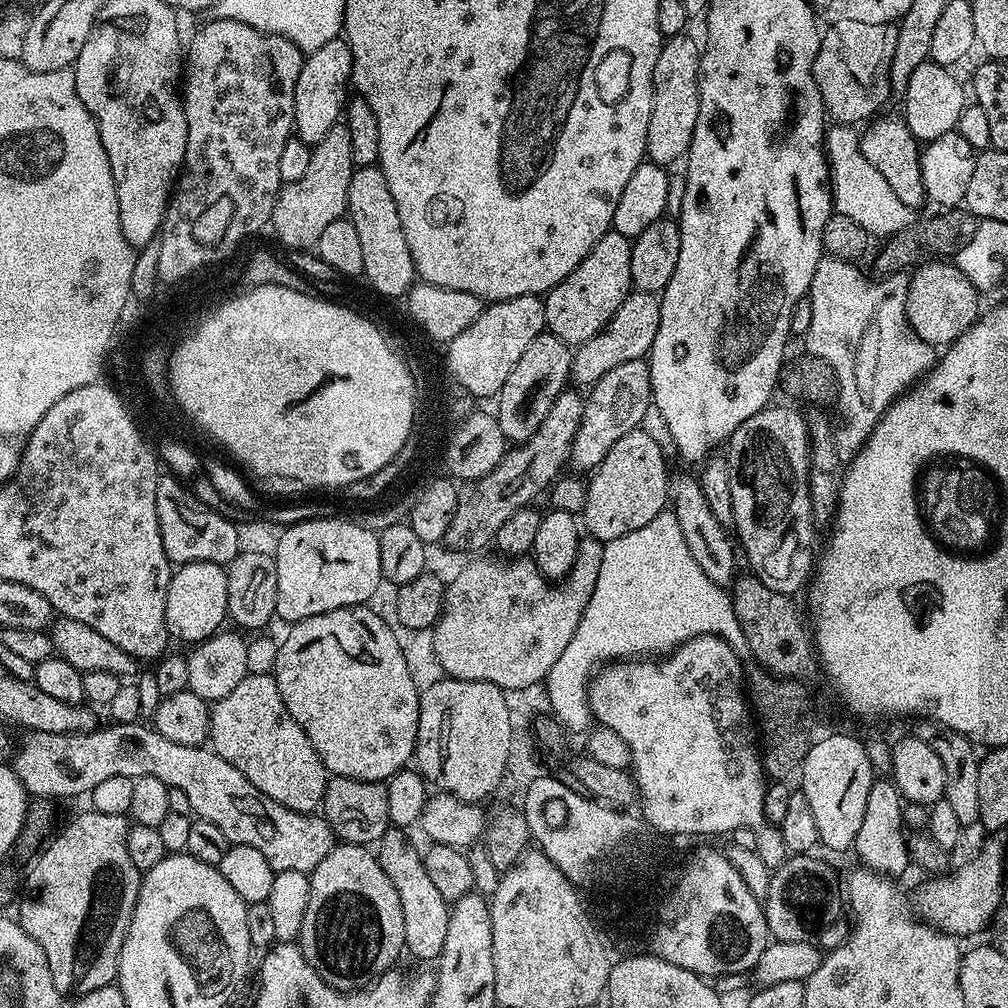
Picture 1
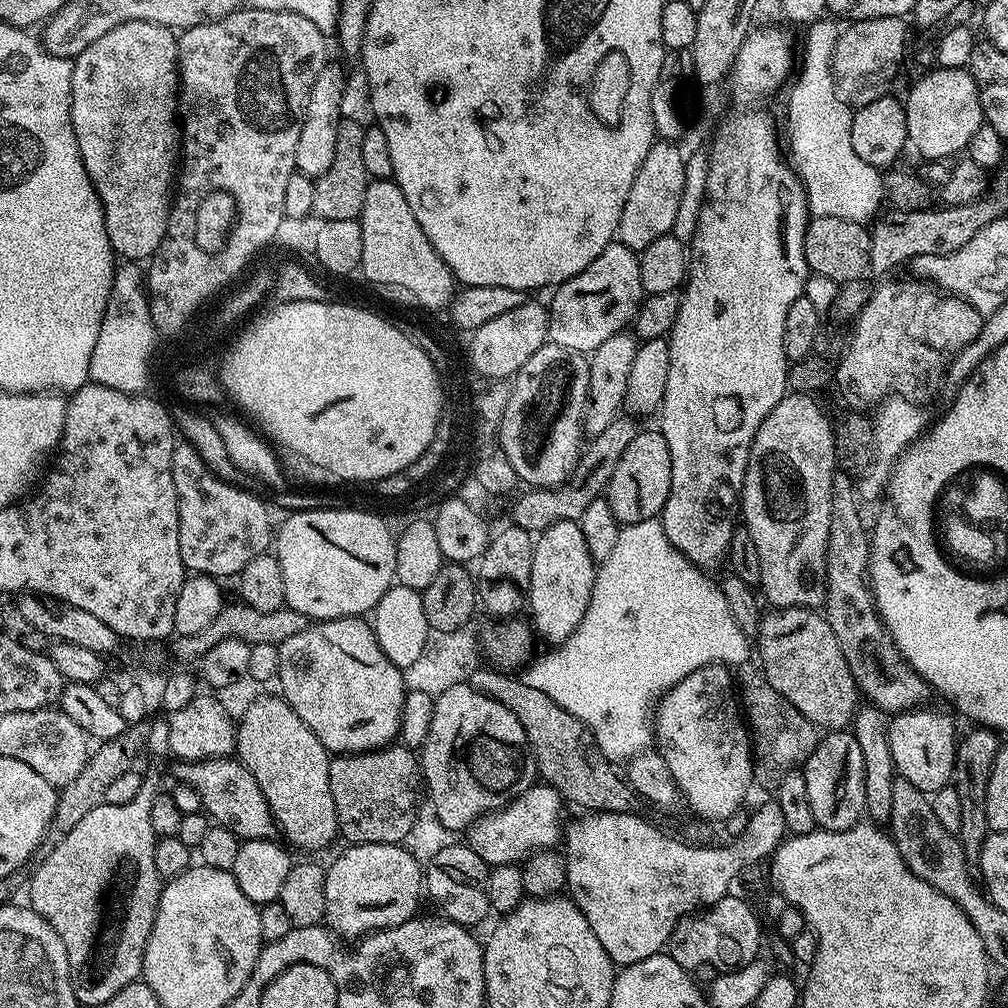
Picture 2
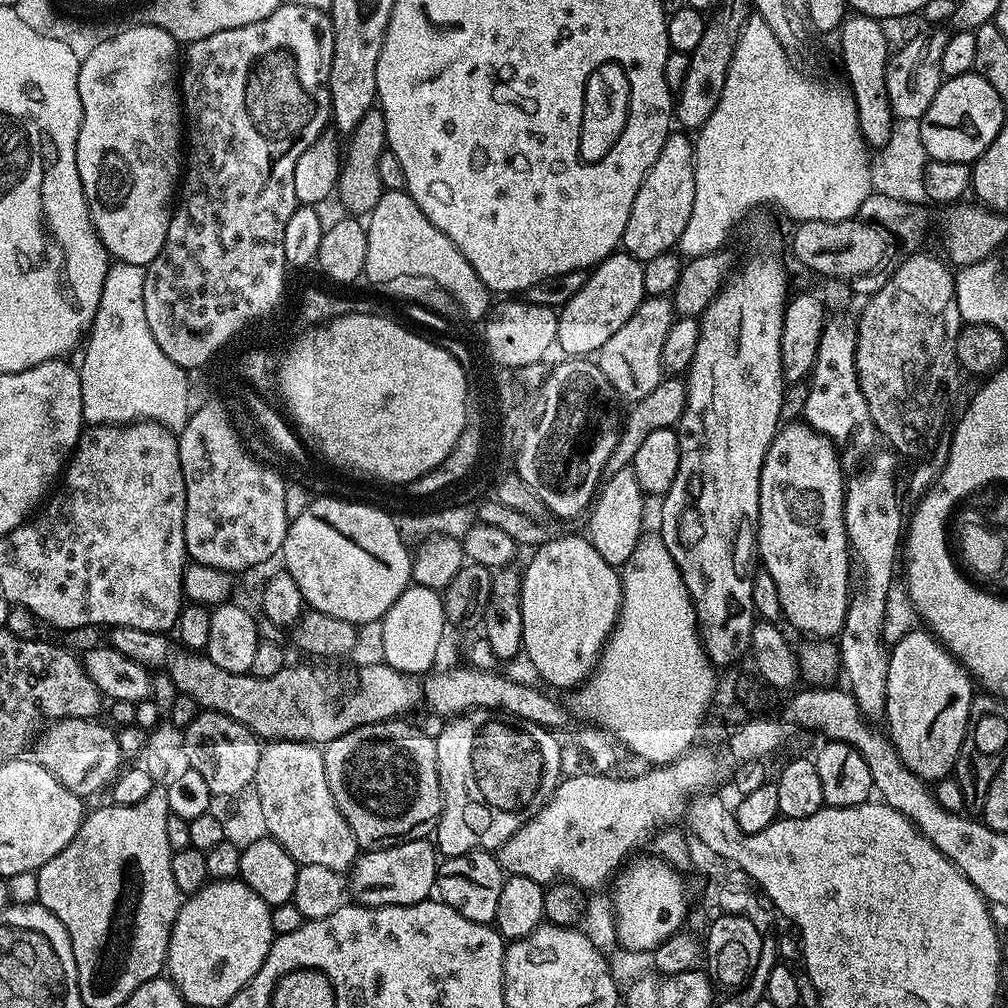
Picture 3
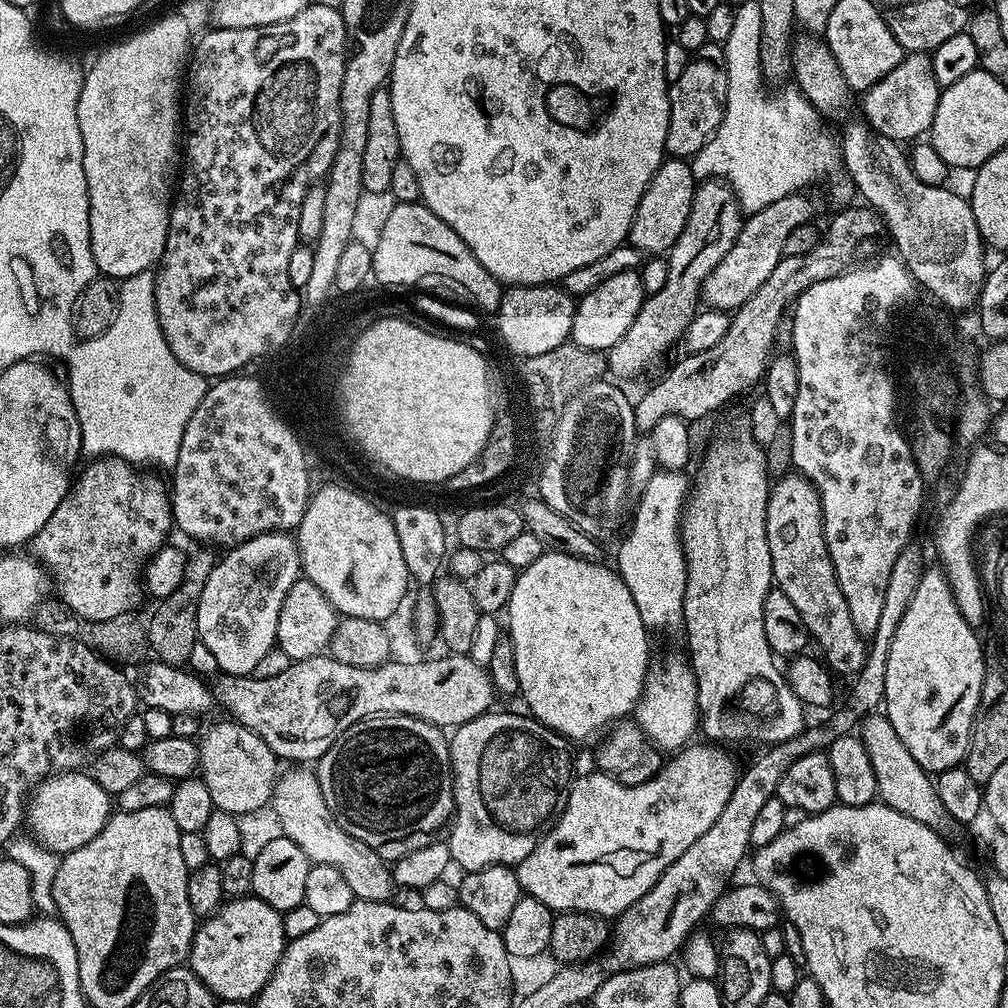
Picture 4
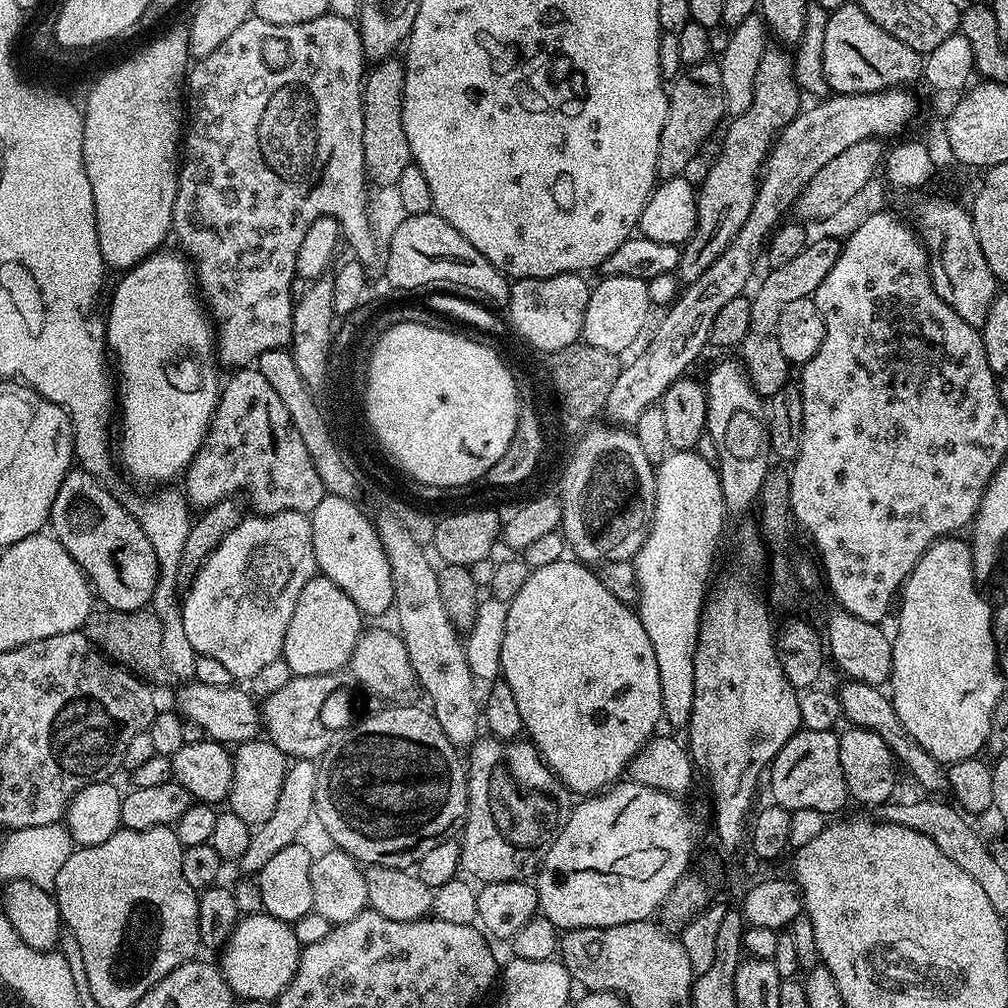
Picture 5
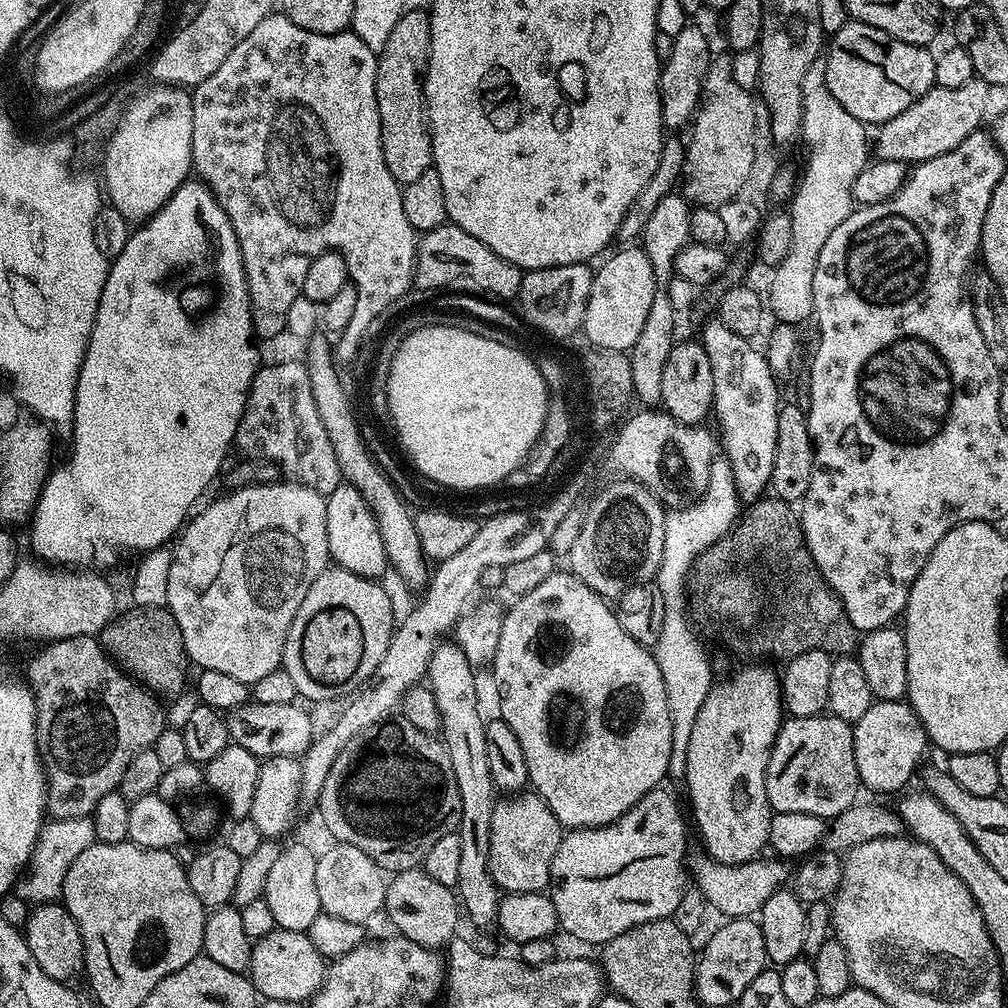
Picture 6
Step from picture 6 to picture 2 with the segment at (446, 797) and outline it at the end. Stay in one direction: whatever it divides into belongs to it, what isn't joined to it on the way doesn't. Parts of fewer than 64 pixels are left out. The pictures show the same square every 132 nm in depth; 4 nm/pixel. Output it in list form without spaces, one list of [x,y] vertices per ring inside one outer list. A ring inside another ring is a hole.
[[[400,742],[374,752],[336,754],[329,759],[330,794],[334,794],[336,826],[341,837],[354,844],[400,844],[418,815],[416,795],[422,792],[422,769],[417,753]]]

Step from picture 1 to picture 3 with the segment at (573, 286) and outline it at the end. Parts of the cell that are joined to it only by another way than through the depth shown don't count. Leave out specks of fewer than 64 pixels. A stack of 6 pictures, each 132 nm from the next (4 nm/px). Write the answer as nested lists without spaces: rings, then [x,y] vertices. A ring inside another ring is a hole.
[[[617,250],[612,255],[597,264],[595,268],[588,272],[586,286],[566,302],[566,306],[559,309],[556,321],[558,322],[558,334],[556,344],[564,351],[563,355],[568,358],[588,358],[599,352],[601,346],[606,342],[606,338],[611,338],[613,334],[630,319],[630,314],[638,310],[638,306],[646,299],[644,290],[644,265],[639,260],[635,260],[623,250]]]

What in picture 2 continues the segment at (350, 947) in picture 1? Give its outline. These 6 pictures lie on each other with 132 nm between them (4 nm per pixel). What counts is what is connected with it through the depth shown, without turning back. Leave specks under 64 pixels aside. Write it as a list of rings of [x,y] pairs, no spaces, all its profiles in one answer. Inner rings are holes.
[[[354,844],[345,849],[332,865],[327,865],[324,874],[326,910],[323,923],[337,937],[367,936],[370,932],[379,932],[381,928],[398,926],[417,915],[420,892],[422,896],[422,864],[412,857],[407,849],[400,844]]]

